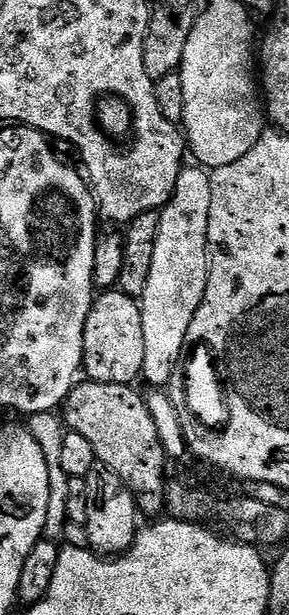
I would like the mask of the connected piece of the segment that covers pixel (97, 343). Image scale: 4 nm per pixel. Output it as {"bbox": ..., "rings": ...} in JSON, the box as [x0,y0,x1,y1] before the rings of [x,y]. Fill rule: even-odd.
{"bbox":[82,287,144,385],"rings":[[[118,287],[99,292],[84,323],[82,368],[85,376],[100,383],[134,385],[141,378],[143,367],[144,319],[141,304]]]}

